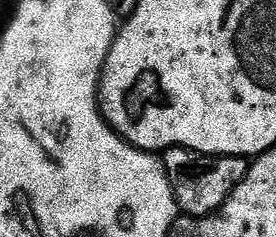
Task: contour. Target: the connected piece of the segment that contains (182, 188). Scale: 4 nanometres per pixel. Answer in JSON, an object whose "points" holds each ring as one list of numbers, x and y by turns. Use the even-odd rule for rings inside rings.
{"points":[[173,146,160,155,161,165,173,189,173,199,177,201,182,215,190,214,193,220,216,214,232,190,239,185,249,170,249,162,243,158,218,158,208,154,195,154,181,146]]}

